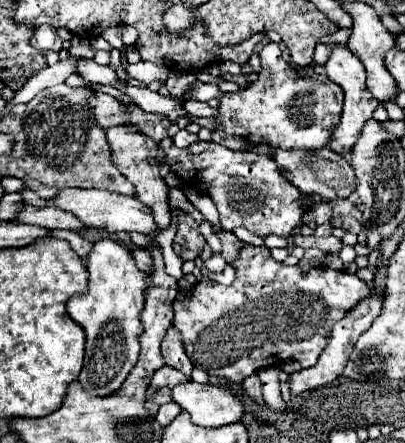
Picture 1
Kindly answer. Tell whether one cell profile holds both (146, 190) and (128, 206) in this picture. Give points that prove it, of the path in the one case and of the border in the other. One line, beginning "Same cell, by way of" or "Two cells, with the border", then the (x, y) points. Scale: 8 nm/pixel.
Two cells, with the border (136, 196), (152, 211), (152, 216), (154, 216), (154, 220), (158, 229)

